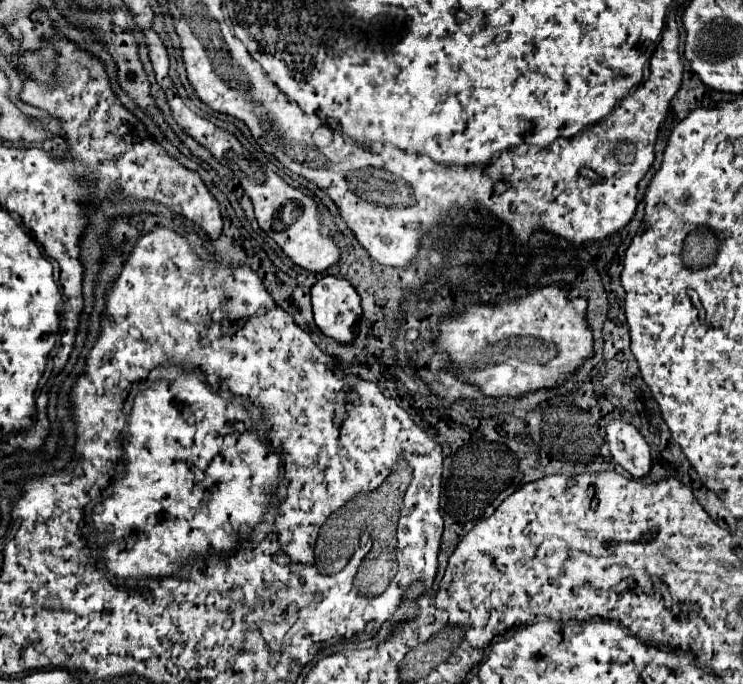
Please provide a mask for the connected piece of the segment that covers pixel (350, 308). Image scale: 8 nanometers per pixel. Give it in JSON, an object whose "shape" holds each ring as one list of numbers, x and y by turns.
{"shape":[[327,275,311,289,313,315,319,331,341,345,351,345,361,319,361,301,347,279]]}

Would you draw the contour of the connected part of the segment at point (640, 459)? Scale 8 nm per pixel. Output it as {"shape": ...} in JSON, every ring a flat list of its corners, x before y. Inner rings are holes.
{"shape":[[611,421,607,425,607,441,613,461,619,463,625,471,629,471,637,479,649,473,651,451,647,441,633,425,625,421]]}

